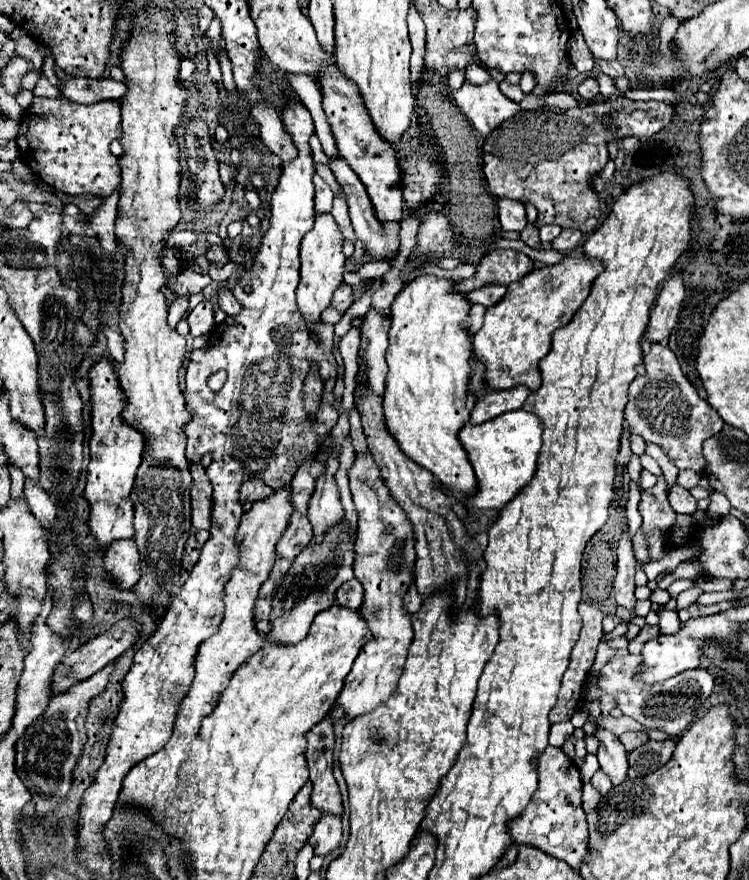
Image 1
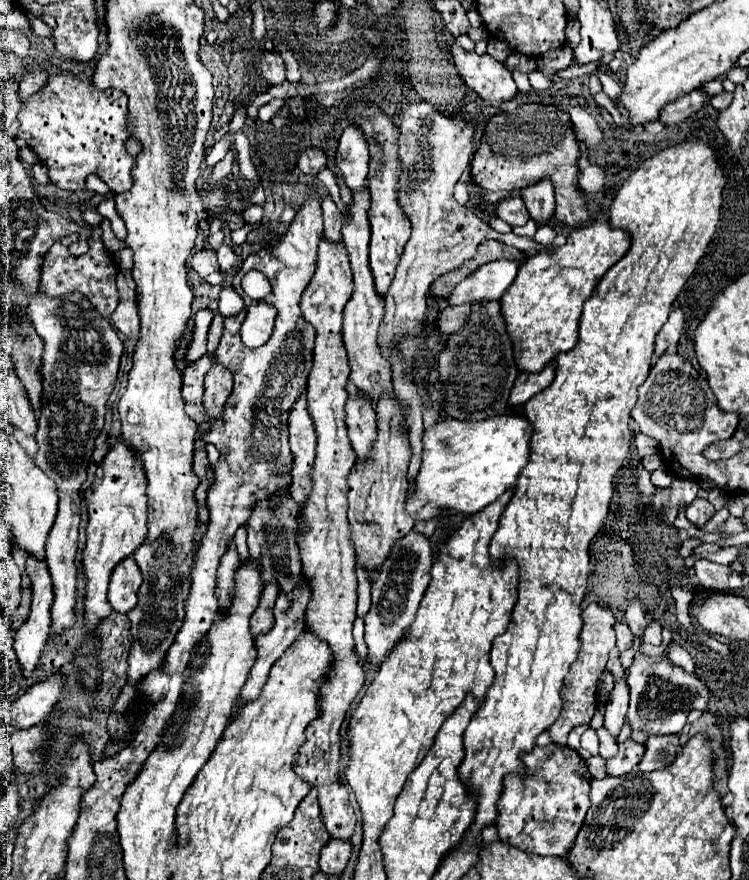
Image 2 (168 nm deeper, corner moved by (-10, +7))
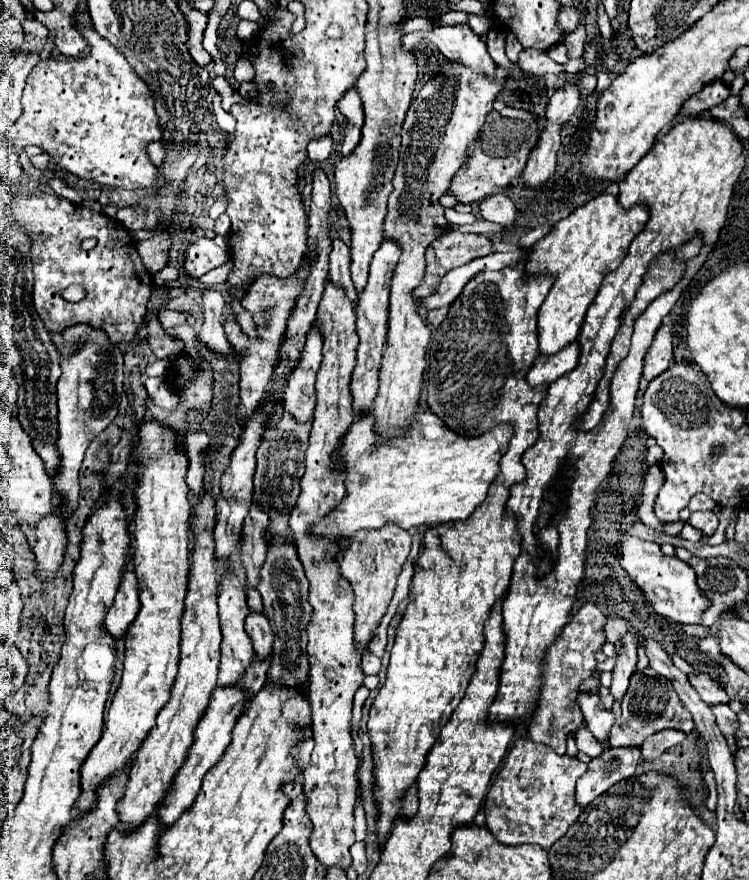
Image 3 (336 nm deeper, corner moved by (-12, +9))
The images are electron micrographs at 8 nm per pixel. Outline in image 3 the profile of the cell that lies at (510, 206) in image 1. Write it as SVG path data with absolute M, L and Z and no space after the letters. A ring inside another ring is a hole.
M492 194L480 202L480 214L488 222L496 222L502 226L512 226L516 220L516 206L504 194Z

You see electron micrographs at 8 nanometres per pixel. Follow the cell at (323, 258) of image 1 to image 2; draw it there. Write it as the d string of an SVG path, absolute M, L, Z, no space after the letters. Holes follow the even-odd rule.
M322 236L318 244L318 262L316 272L302 294L302 314L316 328L316 344L314 344L314 362L312 372L308 376L308 412L314 420L314 428L318 434L318 450L316 462L312 470L312 492L302 508L302 516L308 522L308 530L298 540L298 548L302 554L302 572L310 580L312 600L306 610L308 630L322 636L334 652L332 670L320 690L320 708L322 714L310 722L306 728L306 740L298 748L298 758L294 772L302 776L310 786L318 790L318 802L322 810L324 824L332 838L350 838L356 826L356 814L350 806L348 790L340 780L340 726L346 720L348 708L354 696L364 686L366 672L358 664L358 656L354 652L352 640L352 622L356 618L356 560L354 546L350 544L350 522L348 522L348 476L356 464L354 450L350 448L350 440L346 436L346 380L350 376L348 354L342 342L342 310L352 296L352 280L350 280L350 262L348 252L342 240L338 244L330 244Z

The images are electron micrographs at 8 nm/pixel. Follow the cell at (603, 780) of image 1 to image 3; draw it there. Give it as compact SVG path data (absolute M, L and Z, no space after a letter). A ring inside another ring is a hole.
M588 692L580 696L580 710L584 710L584 720L588 730L594 734L598 742L604 742L614 722L614 714L602 706L600 696L596 692Z

